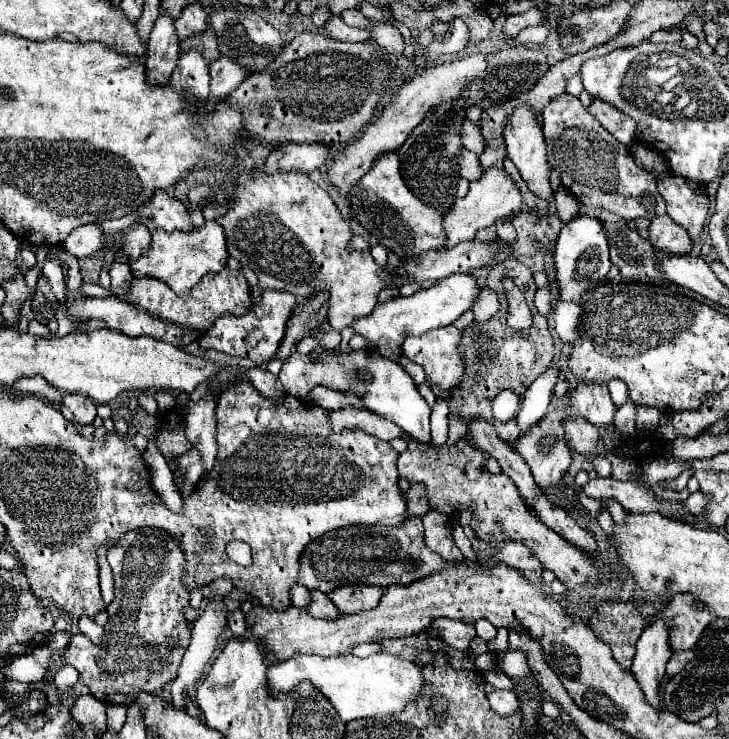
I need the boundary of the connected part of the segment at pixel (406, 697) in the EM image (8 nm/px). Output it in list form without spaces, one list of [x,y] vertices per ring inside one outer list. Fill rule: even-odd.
[[[387,652],[359,658],[353,654],[341,656],[317,656],[317,654],[297,654],[291,660],[269,666],[269,688],[273,692],[289,692],[301,680],[311,680],[315,688],[321,690],[339,712],[343,722],[357,718],[375,718],[387,714],[399,714],[417,702],[419,692],[425,686],[423,670],[403,656],[393,656]]]

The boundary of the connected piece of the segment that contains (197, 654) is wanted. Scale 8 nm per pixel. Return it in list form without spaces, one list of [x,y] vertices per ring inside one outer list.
[[[211,596],[207,600],[207,608],[201,612],[199,620],[195,620],[193,624],[193,632],[191,632],[191,644],[181,660],[181,666],[179,666],[179,674],[175,678],[175,682],[171,684],[171,704],[175,708],[185,708],[185,698],[187,694],[191,692],[193,686],[197,686],[197,682],[201,680],[201,676],[205,674],[207,666],[211,664],[211,658],[213,658],[213,652],[219,644],[219,634],[223,632],[223,628],[227,626],[227,612],[225,612],[225,598],[223,596]]]

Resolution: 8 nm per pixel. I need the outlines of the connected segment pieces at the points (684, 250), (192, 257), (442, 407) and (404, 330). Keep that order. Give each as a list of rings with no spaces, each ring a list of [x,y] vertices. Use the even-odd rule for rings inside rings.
[[[667,214],[651,220],[649,240],[657,250],[663,250],[667,254],[689,254],[691,252],[689,234],[679,224],[673,224]]]
[[[215,220],[205,222],[203,226],[197,226],[191,232],[165,232],[157,230],[151,234],[153,236],[153,246],[151,250],[141,256],[139,260],[131,262],[131,272],[133,276],[153,276],[163,280],[177,296],[187,296],[191,288],[209,272],[221,272],[227,266],[229,252],[227,252],[227,242],[225,242],[225,232],[221,224]]]
[[[437,398],[437,404],[431,412],[431,444],[443,446],[447,440],[447,426],[449,426],[449,406],[445,398]]]
[[[465,272],[453,274],[453,276],[447,276],[441,282],[433,284],[427,290],[415,292],[409,298],[397,296],[393,300],[387,300],[385,304],[377,304],[369,316],[353,322],[353,330],[369,342],[371,350],[379,352],[381,356],[385,356],[389,360],[397,360],[397,356],[403,352],[401,344],[403,344],[405,336],[409,336],[409,334],[421,336],[433,328],[443,328],[443,326],[453,324],[463,312],[473,308],[473,304],[479,298],[479,292],[481,292],[481,286],[477,284],[475,276],[465,274]]]

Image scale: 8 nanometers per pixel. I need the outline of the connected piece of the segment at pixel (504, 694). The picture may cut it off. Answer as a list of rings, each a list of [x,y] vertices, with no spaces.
[[[493,690],[487,696],[487,700],[489,700],[491,708],[501,716],[509,716],[519,710],[519,700],[513,690]]]

